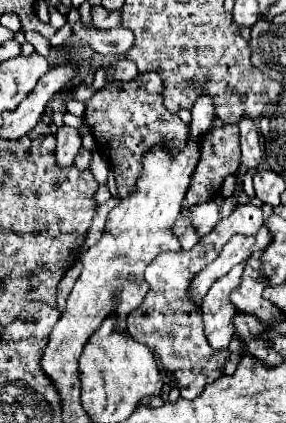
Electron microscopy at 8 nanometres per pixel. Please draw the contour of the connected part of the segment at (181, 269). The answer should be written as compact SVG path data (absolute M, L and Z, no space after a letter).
M237 205L235 211L217 223L217 227L199 239L199 243L191 251L177 251L177 253L161 253L157 259L149 263L145 269L145 281L149 283L149 293L145 295L143 303L129 313L127 317L127 331L139 343L147 345L153 353L159 355L161 363L165 363L165 371L171 371L175 377L177 387L181 389L181 397L195 399L203 387L223 375L223 367L227 363L229 351L215 351L209 341L205 339L205 331L201 327L199 309L193 303L187 303L185 291L189 289L191 279L211 263L221 247L235 235L253 235L263 225L261 207L255 205Z

